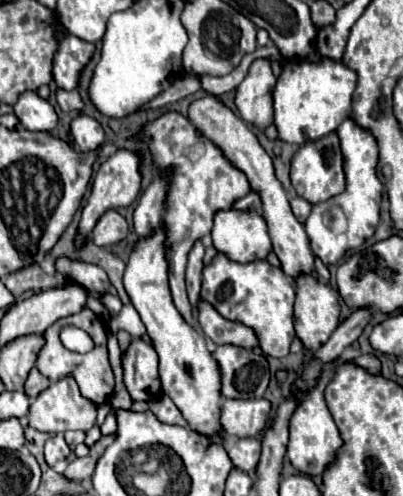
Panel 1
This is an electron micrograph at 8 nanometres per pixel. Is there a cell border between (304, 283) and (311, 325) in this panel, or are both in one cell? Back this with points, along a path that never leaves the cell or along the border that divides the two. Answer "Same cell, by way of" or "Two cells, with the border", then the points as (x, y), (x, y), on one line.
Same cell, by way of (305, 304)

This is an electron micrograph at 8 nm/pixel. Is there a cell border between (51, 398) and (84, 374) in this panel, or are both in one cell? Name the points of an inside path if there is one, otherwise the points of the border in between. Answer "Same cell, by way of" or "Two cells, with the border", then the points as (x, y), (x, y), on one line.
Two cells, with the border (52, 383), (61, 380), (61, 378), (66, 378), (68, 375), (74, 376), (81, 394), (98, 405)

